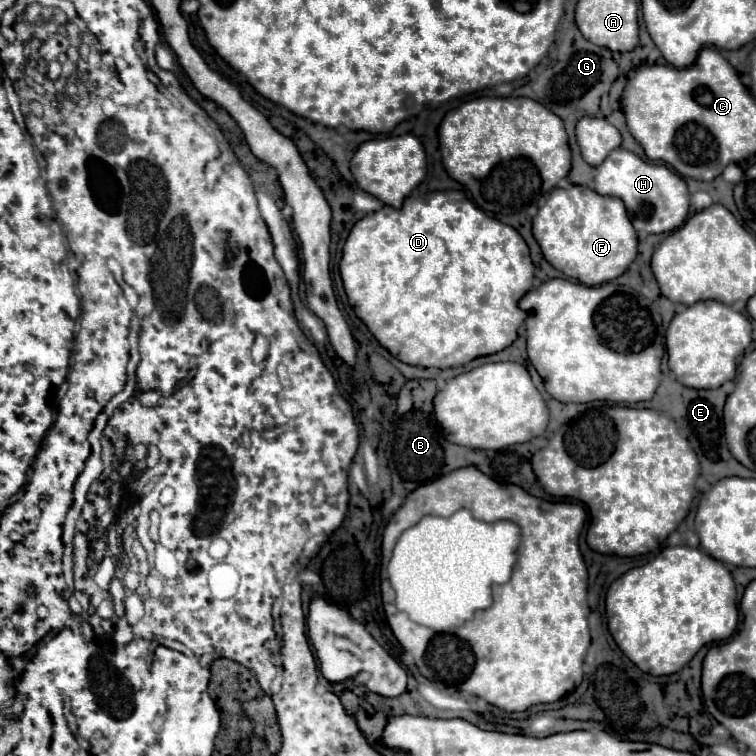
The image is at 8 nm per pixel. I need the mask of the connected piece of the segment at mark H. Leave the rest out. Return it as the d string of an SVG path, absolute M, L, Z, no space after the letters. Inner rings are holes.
M618 147L608 159L596 167L594 191L600 195L612 195L624 201L628 217L636 231L644 233L668 233L684 225L690 211L690 193L686 181L670 171L662 163L640 159L636 153Z

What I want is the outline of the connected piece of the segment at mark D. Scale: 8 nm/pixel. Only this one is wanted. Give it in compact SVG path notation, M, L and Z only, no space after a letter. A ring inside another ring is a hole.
M436 191L436 193L430 193L428 197L422 197L422 199L408 197L400 209L392 209L392 207L384 205L380 211L374 211L372 215L366 215L360 221L356 221L346 243L344 243L344 249L342 249L340 277L342 277L350 307L366 323L366 327L372 331L372 335L380 341L382 347L386 347L402 363L444 369L444 367L464 365L464 363L468 363L476 357L482 357L482 355L498 353L516 341L518 327L526 319L524 311L520 311L520 307L518 307L518 301L532 287L534 263L530 259L530 251L528 251L526 241L520 237L520 233L514 227L488 217L482 209L478 209L472 201L468 201L468 197L462 191Z

